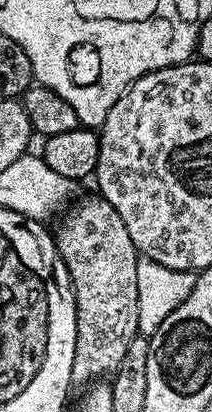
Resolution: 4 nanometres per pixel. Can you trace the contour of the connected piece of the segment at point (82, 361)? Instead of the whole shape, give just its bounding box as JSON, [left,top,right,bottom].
[53,197,141,389]

